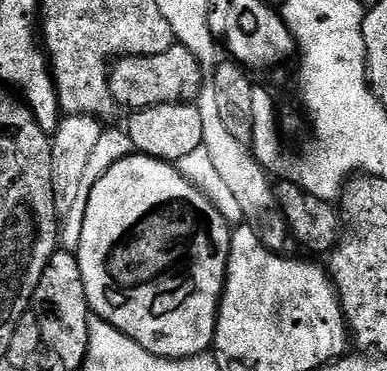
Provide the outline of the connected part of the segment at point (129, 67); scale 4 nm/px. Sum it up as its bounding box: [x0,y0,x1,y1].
[107,45,205,111]

